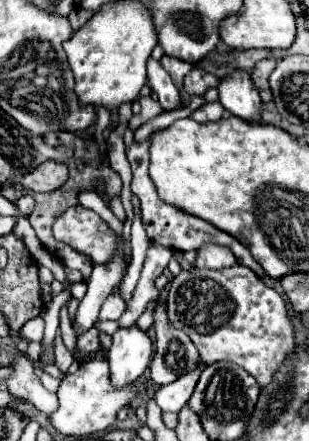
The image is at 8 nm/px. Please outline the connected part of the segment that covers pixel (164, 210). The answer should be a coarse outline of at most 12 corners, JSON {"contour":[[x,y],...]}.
{"contour":[[150,138],[126,148],[132,192],[148,238],[170,250],[218,244],[260,278],[258,262],[234,236],[158,198],[148,176]]}

